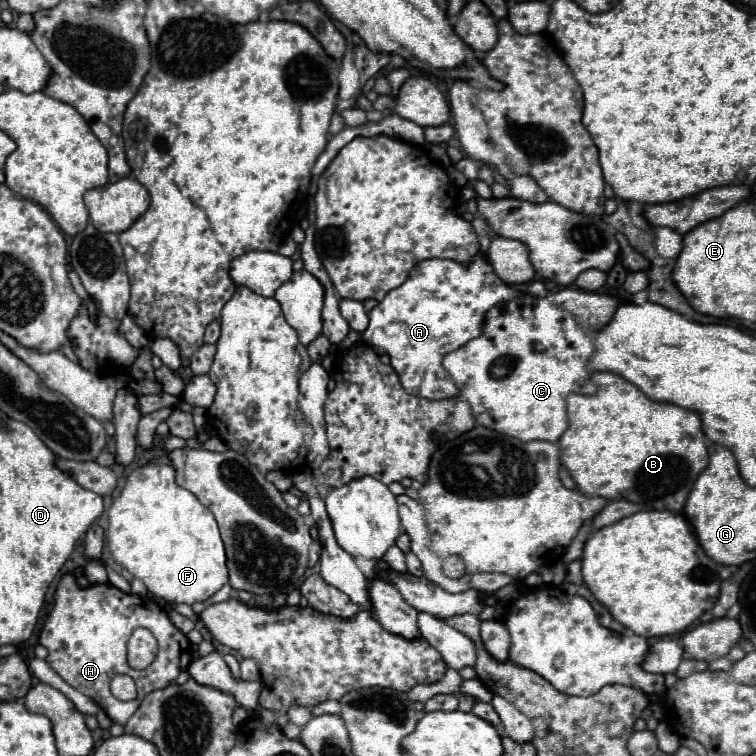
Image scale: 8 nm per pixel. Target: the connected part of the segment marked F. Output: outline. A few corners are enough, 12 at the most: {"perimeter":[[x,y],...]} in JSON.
{"perimeter":[[171,464],[133,470],[103,561],[153,596],[229,582],[215,516]]}

